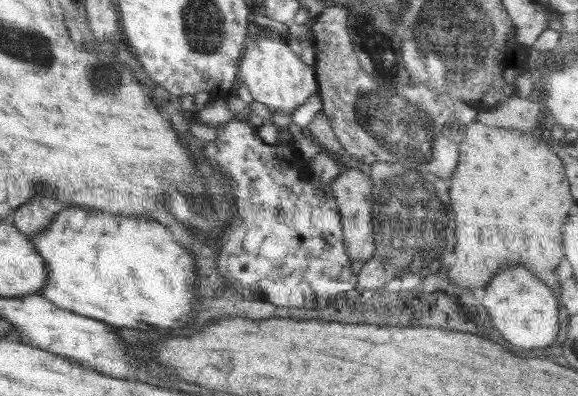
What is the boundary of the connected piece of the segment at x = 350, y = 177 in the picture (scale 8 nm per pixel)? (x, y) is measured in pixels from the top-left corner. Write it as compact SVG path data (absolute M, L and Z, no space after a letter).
M348 168L340 172L334 181L331 181L332 194L339 205L340 219L344 232L345 250L352 262L358 260L363 263L374 257L376 253L375 235L372 217L372 186L373 181L358 168Z

